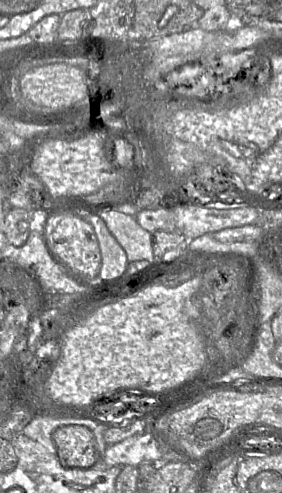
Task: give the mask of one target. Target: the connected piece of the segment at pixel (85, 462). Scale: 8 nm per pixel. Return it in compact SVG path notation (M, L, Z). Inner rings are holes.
M80 424L62 426L53 432L52 439L64 467L90 468L98 462L96 439L89 428Z

